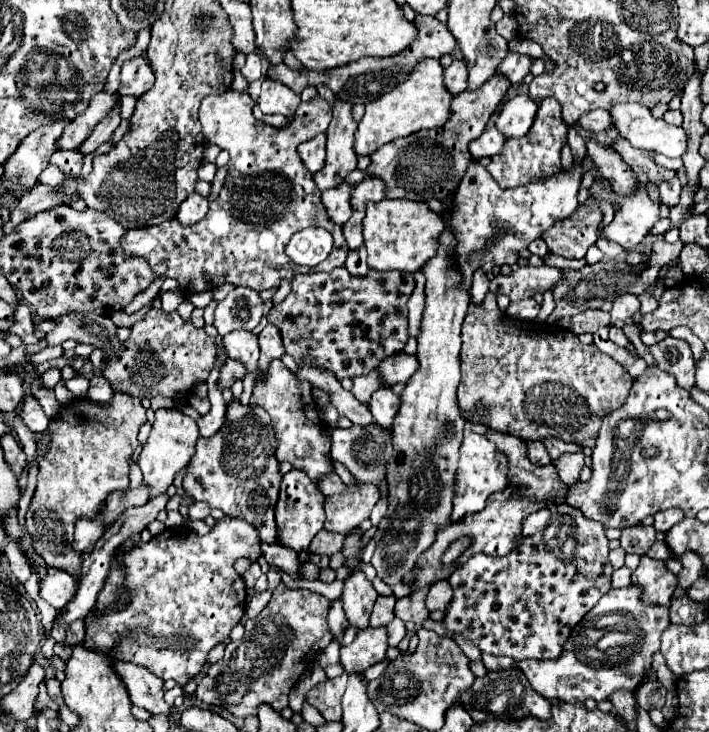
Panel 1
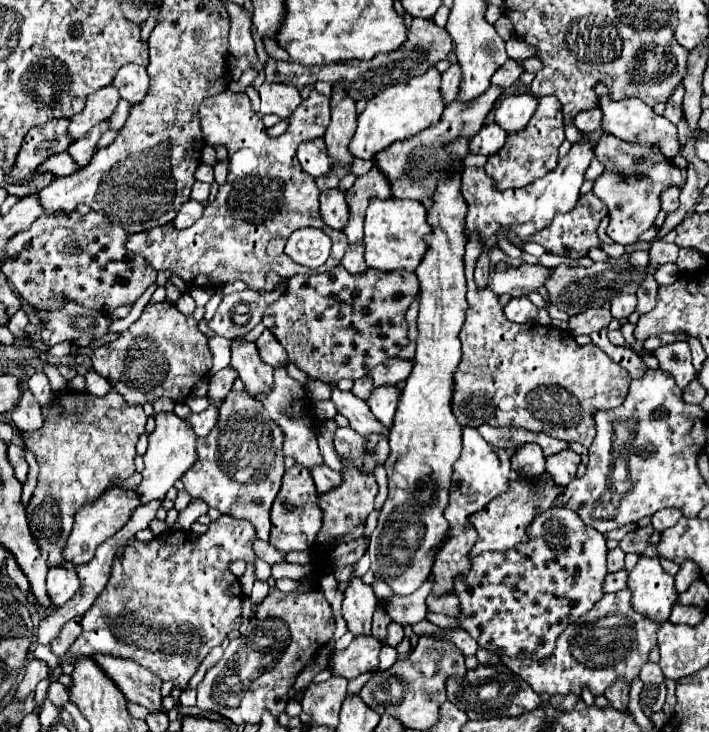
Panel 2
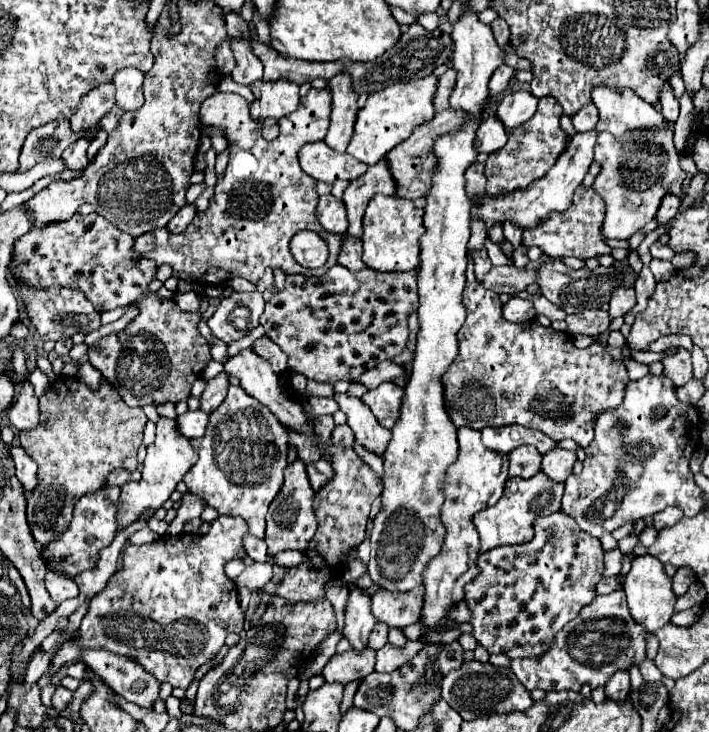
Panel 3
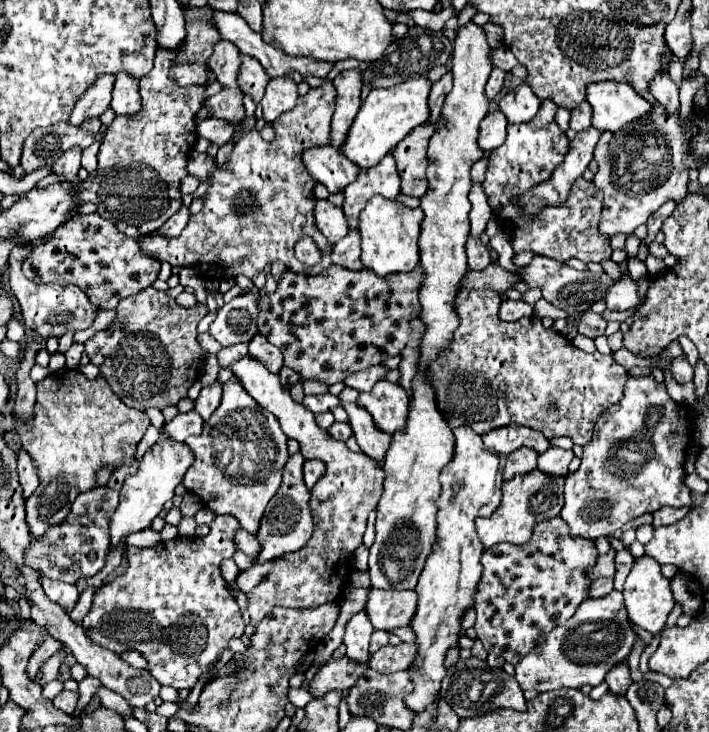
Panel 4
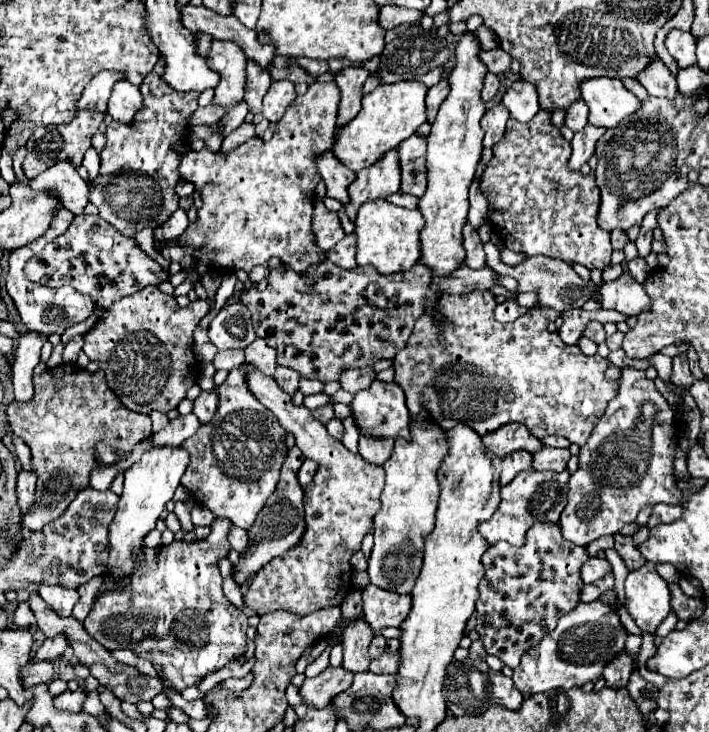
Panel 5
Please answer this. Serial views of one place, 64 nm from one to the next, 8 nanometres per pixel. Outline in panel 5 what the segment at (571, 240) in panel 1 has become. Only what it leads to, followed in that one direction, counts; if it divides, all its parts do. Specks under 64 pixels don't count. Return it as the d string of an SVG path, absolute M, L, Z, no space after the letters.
M538 110L538 114L526 122L518 124L514 120L508 122L506 136L494 144L494 156L488 162L482 178L480 190L488 200L492 230L504 238L506 248L514 252L524 252L526 256L550 256L564 260L568 264L580 262L586 268L604 270L610 264L610 234L600 230L596 216L600 206L600 190L596 188L594 175L583 175L581 172L570 172L566 162L570 158L570 144L564 140L560 130L552 124L550 110Z

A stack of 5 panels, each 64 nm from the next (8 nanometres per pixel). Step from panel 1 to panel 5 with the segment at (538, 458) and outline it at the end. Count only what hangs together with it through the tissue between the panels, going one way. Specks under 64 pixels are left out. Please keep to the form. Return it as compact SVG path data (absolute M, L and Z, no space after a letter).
M518 450L514 454L508 454L502 460L502 472L500 472L500 484L508 484L518 472L532 468L532 454L526 450Z

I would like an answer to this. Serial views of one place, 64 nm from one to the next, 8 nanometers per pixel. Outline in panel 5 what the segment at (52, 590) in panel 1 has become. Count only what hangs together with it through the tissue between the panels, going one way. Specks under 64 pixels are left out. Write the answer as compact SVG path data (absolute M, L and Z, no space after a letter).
M40 586L38 592L48 602L48 606L60 616L70 616L72 608L78 602L78 592L64 586Z

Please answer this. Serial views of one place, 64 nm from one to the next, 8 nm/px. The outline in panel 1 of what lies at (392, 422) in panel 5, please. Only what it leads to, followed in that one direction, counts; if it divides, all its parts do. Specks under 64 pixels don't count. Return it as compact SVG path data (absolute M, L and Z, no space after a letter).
M382 388L372 394L368 408L370 408L376 424L380 424L382 428L392 428L392 422L400 410L400 404L402 404L400 396L396 396L390 388Z

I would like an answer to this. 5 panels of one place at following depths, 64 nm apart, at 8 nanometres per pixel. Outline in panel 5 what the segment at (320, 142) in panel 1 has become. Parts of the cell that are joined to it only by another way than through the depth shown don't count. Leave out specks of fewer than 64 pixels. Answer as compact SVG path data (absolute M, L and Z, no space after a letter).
M332 150L328 152L322 152L314 158L314 164L316 164L316 170L318 174L322 176L324 184L326 184L326 192L328 196L340 200L342 204L348 202L348 184L354 182L356 178L356 172L348 170L342 162L338 162L338 158L334 156Z

